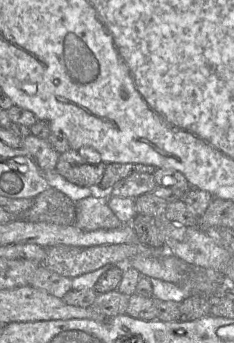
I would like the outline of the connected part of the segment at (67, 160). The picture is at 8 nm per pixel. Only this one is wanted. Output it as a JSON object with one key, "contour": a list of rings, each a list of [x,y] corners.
{"contour":[[[69,148],[59,155],[55,171],[67,181],[95,191],[95,186],[102,177],[106,165],[102,161],[96,165],[89,164],[77,150]]]}

